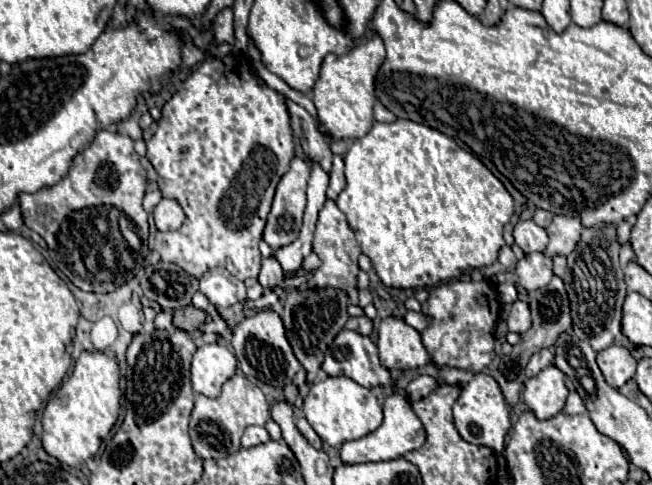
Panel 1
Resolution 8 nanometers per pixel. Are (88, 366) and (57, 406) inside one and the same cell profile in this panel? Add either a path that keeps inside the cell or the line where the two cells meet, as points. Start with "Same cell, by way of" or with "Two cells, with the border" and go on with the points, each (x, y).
Same cell, by way of (76, 383)

